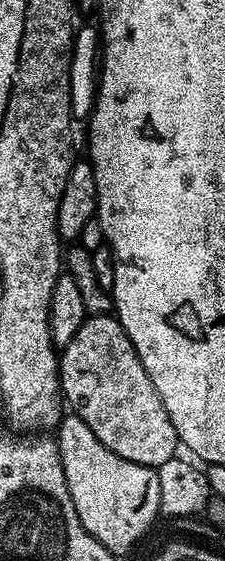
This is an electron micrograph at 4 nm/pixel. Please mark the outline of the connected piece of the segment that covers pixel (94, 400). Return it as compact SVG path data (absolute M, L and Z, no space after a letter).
M93 314L85 318L82 328L74 332L74 340L63 346L58 361L63 401L72 405L69 406L71 413L90 424L90 432L94 432L110 452L122 456L122 460L153 468L177 457L178 439L174 424L170 424L170 416L154 384L150 384L150 376L146 376L146 368L142 368L142 360L138 360L138 352L134 344L130 344L119 318L112 314Z

